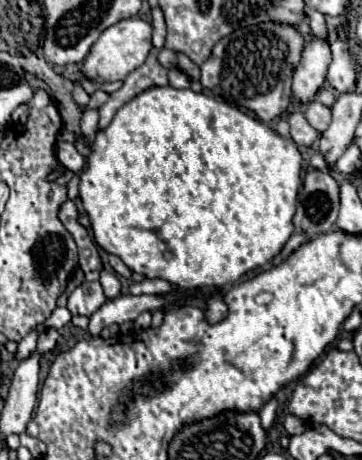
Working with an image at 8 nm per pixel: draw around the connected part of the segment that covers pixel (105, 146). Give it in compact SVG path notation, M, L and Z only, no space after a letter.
M173 86L149 88L117 110L111 124L97 132L91 154L87 156L87 170L79 180L79 196L83 210L91 220L91 230L95 244L107 254L119 256L133 272L147 278L163 278L181 288L227 288L241 282L249 272L265 268L283 250L291 234L295 232L293 216L297 206L297 194L301 186L301 154L291 138L279 136L267 124L255 120L253 116L241 112L237 106L227 102L217 102L207 94L197 94L193 90L177 90Z

